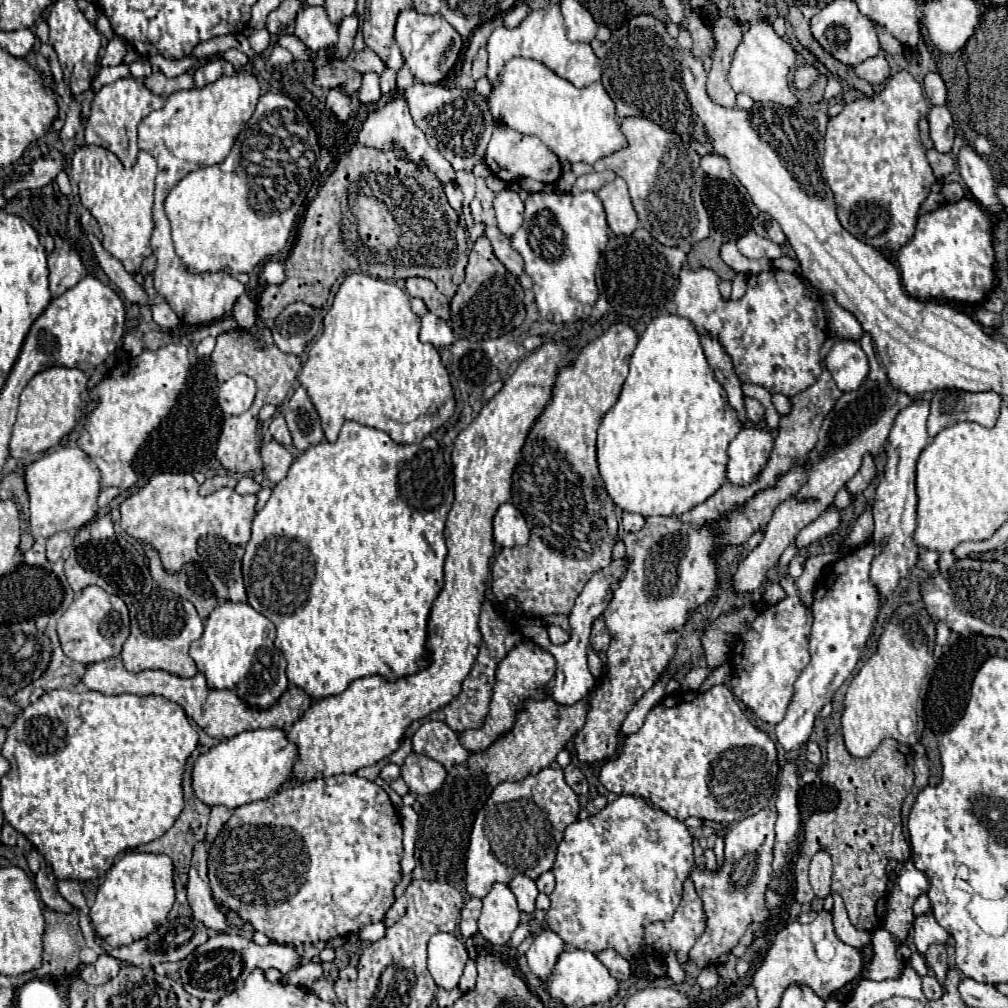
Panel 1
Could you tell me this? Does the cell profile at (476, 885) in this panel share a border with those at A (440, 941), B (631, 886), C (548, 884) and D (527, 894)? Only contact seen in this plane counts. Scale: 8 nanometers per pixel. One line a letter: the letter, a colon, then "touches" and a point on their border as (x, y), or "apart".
A: apart
B: touches (559, 841)
C: touches (542, 873)
D: touches (524, 875)

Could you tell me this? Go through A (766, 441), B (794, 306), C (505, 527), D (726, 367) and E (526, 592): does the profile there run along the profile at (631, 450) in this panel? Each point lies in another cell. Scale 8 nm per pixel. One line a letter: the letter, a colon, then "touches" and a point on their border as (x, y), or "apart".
A: touches (727, 453)
B: touches (688, 319)
C: apart
D: touches (713, 372)
E: touches (600, 424)

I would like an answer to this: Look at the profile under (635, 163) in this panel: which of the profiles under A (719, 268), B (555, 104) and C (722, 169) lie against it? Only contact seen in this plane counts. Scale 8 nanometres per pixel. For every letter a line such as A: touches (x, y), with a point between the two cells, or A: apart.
A: touches (699, 241)
B: touches (619, 149)
C: touches (699, 165)

